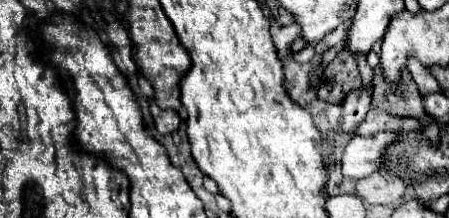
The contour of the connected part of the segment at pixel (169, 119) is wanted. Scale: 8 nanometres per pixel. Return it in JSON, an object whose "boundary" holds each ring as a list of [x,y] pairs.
{"boundary":[[[152,103],[150,109],[152,109],[152,117],[154,117],[154,123],[156,123],[156,129],[160,135],[174,133],[178,129],[180,115],[176,111],[162,111],[156,103]]]}

